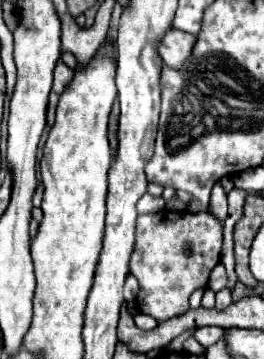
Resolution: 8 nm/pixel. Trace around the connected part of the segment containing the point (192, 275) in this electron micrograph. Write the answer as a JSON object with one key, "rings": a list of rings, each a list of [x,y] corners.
{"rings":[[[162,210],[144,214],[136,220],[136,242],[130,256],[130,272],[136,276],[140,290],[136,308],[158,322],[186,312],[188,298],[194,290],[208,286],[210,270],[220,262],[222,224],[208,212],[192,214]]]}

